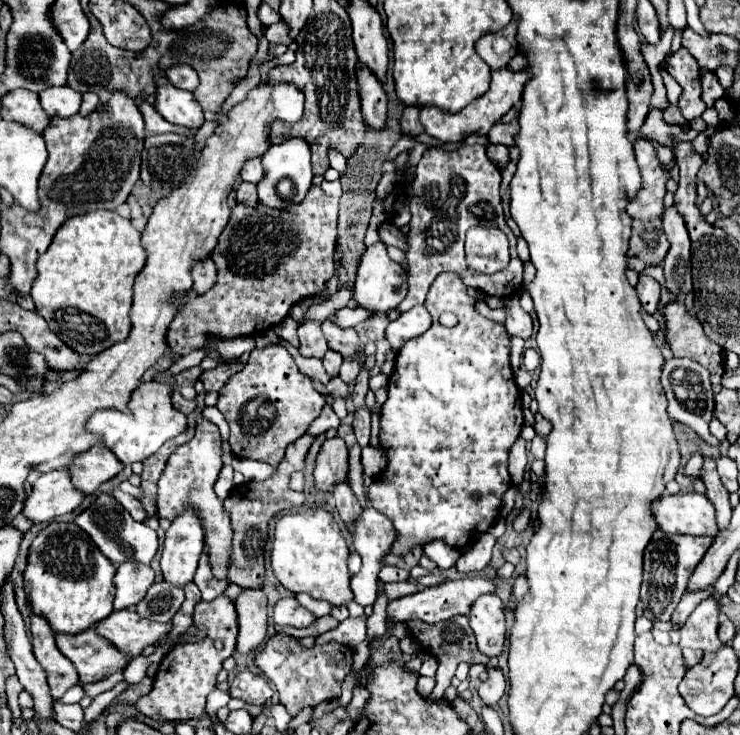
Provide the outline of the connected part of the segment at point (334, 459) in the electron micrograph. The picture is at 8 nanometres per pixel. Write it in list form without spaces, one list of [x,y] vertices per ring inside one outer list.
[[[327,439],[317,455],[315,465],[315,485],[321,491],[331,491],[335,481],[343,481],[347,475],[347,445],[343,439]]]

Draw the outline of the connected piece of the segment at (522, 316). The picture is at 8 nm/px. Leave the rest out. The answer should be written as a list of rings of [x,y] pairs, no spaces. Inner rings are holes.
[[[511,297],[505,301],[505,305],[509,307],[509,315],[505,319],[505,329],[509,335],[513,337],[521,337],[521,339],[529,339],[531,337],[531,317],[529,313],[525,313],[521,307],[519,307],[519,299],[517,297]]]

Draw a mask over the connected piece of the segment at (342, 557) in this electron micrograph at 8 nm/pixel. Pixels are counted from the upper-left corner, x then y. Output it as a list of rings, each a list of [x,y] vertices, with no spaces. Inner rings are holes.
[[[325,509],[289,513],[283,515],[275,525],[271,569],[279,583],[291,593],[309,593],[313,599],[329,601],[335,607],[347,605],[353,601],[347,559],[349,547],[341,535],[337,521]]]

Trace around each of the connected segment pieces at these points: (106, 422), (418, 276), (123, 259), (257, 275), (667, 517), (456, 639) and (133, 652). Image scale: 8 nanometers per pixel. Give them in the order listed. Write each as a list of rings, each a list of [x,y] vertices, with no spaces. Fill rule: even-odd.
[[[155,381],[143,383],[133,391],[127,411],[99,409],[93,413],[93,417],[85,425],[85,429],[89,433],[99,435],[103,445],[107,449],[111,449],[123,465],[131,465],[135,461],[145,461],[165,441],[169,441],[171,437],[177,437],[185,427],[187,427],[187,417],[181,411],[173,409],[173,405],[171,405],[171,387],[159,385]]]
[[[463,145],[457,151],[441,151],[431,147],[423,153],[413,181],[413,199],[409,203],[411,229],[405,239],[409,291],[407,291],[407,297],[397,307],[399,313],[405,313],[415,305],[421,305],[425,301],[425,295],[433,279],[445,271],[459,273],[465,285],[475,287],[489,297],[507,299],[513,293],[521,291],[523,261],[515,251],[517,237],[513,235],[511,227],[505,223],[505,217],[503,217],[499,183],[501,183],[501,173],[487,159],[487,151],[483,145]],[[473,225],[495,225],[505,231],[511,245],[511,263],[507,269],[493,275],[477,275],[467,269],[463,243],[465,243],[467,229]]]
[[[91,211],[67,219],[63,227],[57,229],[49,249],[37,259],[37,277],[31,289],[37,313],[47,321],[51,331],[77,353],[97,355],[105,351],[131,333],[129,311],[133,301],[133,281],[147,263],[145,257],[147,253],[141,245],[141,233],[129,219],[119,217],[115,211]]]
[[[313,185],[307,197],[291,209],[267,209],[265,205],[245,207],[237,203],[233,207],[227,229],[219,235],[219,243],[213,251],[217,265],[217,285],[205,295],[199,295],[183,313],[179,313],[167,331],[167,347],[173,355],[189,355],[195,349],[203,349],[209,341],[231,341],[243,335],[255,335],[285,319],[289,309],[323,289],[325,281],[333,273],[333,247],[337,241],[337,213],[339,201]]]
[[[679,493],[663,495],[653,501],[653,519],[665,535],[687,533],[687,535],[717,535],[715,509],[705,495]]]
[[[457,615],[449,621],[443,621],[443,623],[435,623],[435,625],[427,625],[425,621],[409,621],[407,623],[409,627],[409,635],[419,641],[419,645],[423,647],[423,651],[431,653],[433,651],[433,657],[439,661],[439,669],[437,669],[437,675],[435,675],[436,686],[434,687],[429,699],[437,701],[443,698],[447,687],[451,686],[453,675],[455,675],[455,669],[461,661],[473,665],[473,663],[481,663],[481,665],[487,665],[489,659],[479,653],[477,645],[475,645],[475,635],[473,635],[473,629],[469,627],[469,619],[465,615]]]
[[[131,609],[113,611],[111,617],[95,623],[93,631],[105,639],[109,639],[119,653],[127,659],[135,659],[147,645],[155,645],[159,637],[171,631],[171,623],[155,623],[147,619],[139,619]]]

